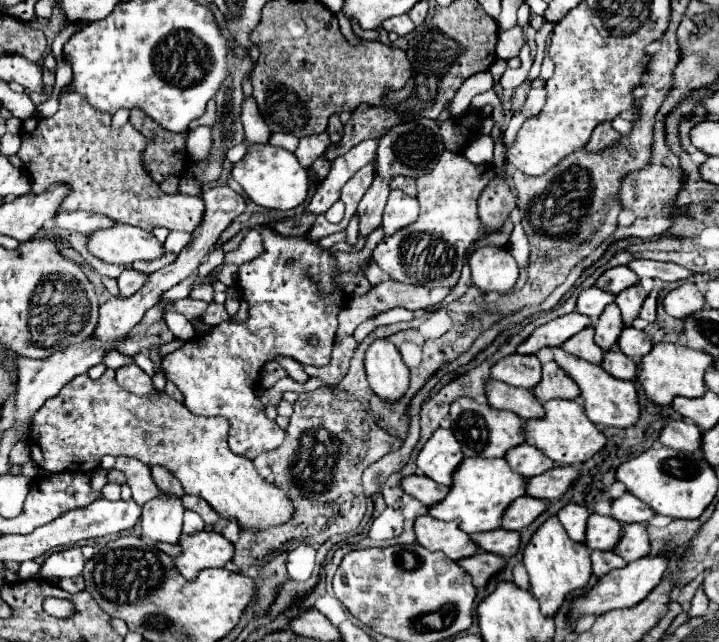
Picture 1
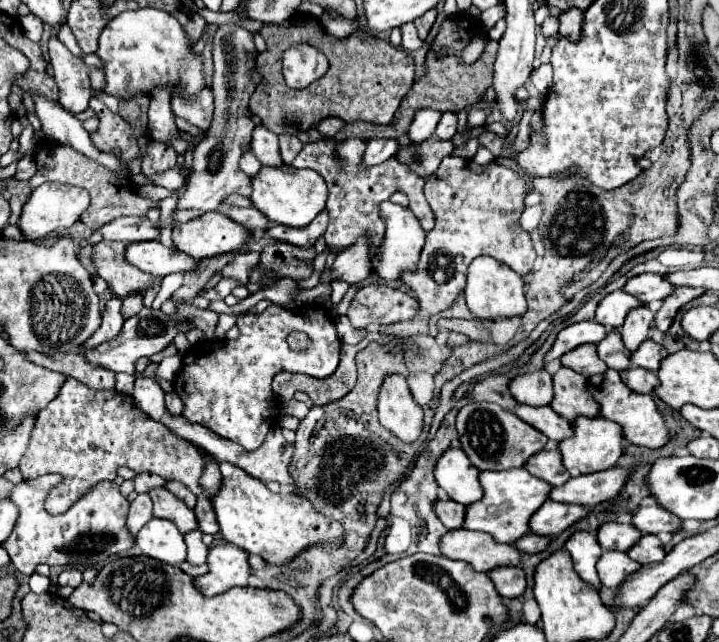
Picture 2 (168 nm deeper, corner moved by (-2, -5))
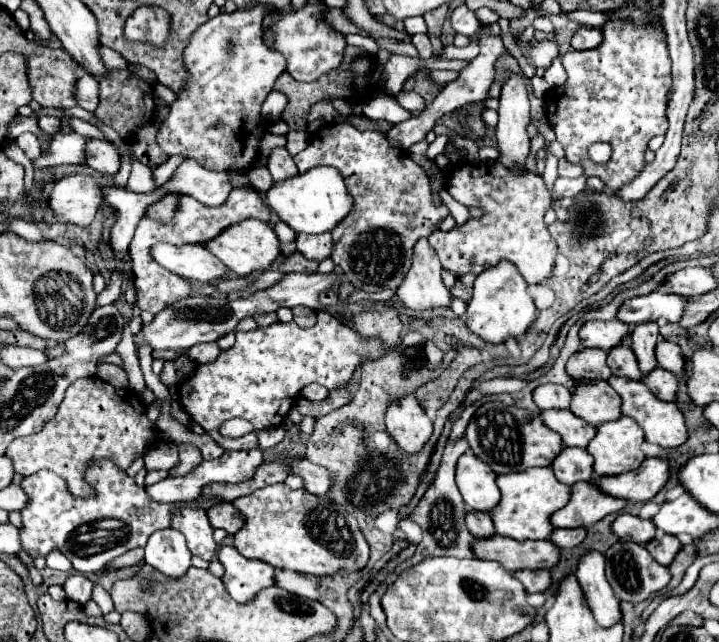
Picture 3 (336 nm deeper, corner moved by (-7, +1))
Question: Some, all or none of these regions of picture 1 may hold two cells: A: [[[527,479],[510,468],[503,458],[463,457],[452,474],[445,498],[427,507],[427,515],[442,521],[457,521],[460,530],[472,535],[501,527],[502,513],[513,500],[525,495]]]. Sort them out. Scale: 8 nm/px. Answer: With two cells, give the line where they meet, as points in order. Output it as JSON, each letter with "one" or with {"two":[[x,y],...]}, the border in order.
{"A":"one"}

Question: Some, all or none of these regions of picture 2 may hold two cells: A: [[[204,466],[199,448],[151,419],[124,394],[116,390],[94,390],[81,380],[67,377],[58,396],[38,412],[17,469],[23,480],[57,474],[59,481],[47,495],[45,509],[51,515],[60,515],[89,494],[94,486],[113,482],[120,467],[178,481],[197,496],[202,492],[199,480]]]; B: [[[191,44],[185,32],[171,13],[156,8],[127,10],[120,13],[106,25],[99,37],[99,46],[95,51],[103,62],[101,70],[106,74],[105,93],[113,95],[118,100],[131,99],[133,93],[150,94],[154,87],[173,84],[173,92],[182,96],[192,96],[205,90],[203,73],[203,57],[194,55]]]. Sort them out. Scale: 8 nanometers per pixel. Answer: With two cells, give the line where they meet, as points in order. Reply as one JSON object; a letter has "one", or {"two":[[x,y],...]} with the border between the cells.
{"A":"one","B":"one"}

